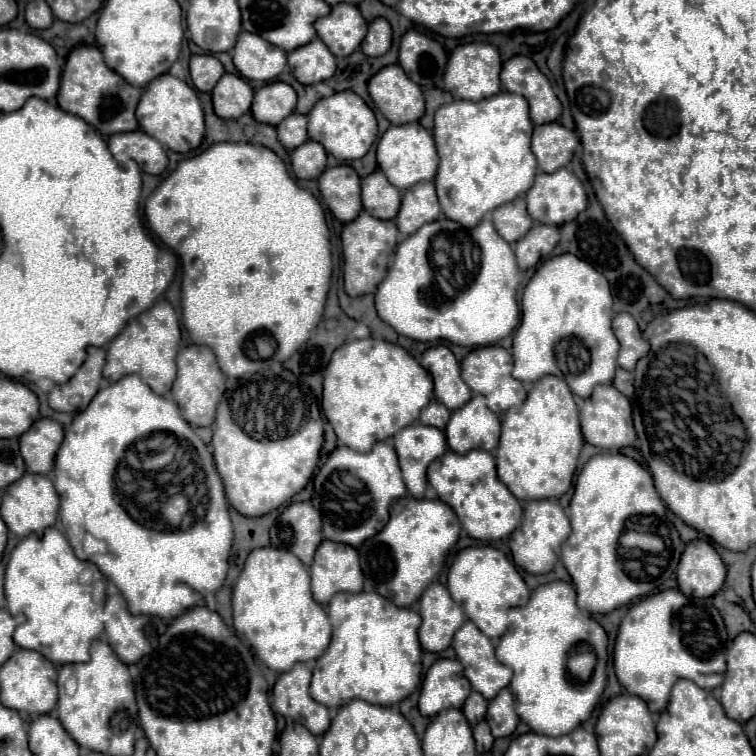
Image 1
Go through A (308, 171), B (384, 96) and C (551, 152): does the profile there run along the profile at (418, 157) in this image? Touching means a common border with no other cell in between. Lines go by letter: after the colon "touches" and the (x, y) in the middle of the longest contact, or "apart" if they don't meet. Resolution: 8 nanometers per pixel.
A: apart
B: touches (405, 123)
C: apart

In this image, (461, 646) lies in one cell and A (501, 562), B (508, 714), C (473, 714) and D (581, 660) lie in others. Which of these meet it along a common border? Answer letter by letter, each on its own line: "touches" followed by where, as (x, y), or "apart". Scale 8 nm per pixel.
A: touches (480, 630)
B: touches (497, 693)
C: touches (480, 694)
D: touches (501, 662)

